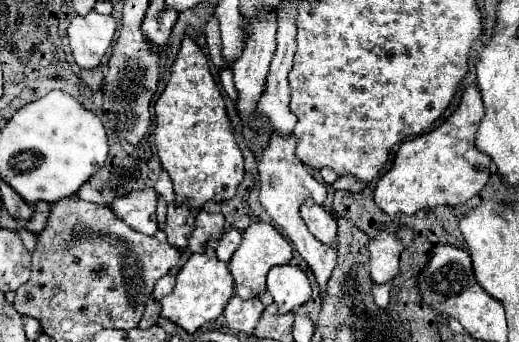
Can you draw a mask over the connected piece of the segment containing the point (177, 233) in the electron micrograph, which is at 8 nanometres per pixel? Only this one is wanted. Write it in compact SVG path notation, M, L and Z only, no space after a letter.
M174 202L168 204L168 220L166 220L164 232L168 236L168 242L172 246L176 246L178 250L186 248L186 240L194 230L194 220L196 220L194 214L196 212L192 208L188 208L186 204L182 204L182 206L176 206Z

